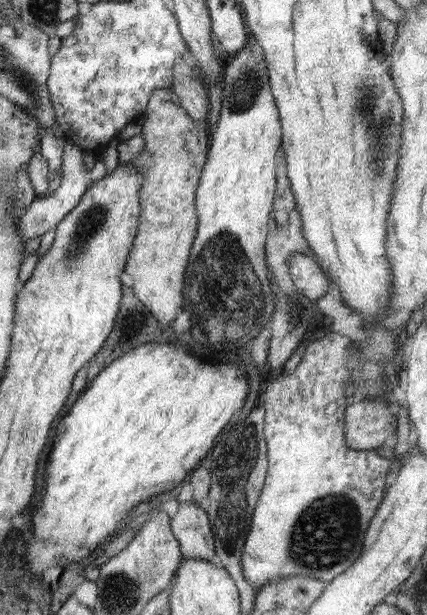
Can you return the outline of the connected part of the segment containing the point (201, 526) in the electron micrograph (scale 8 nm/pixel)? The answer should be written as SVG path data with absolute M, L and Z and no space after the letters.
M193 500L180 503L171 522L185 559L216 560L216 534L205 506L201 507Z

